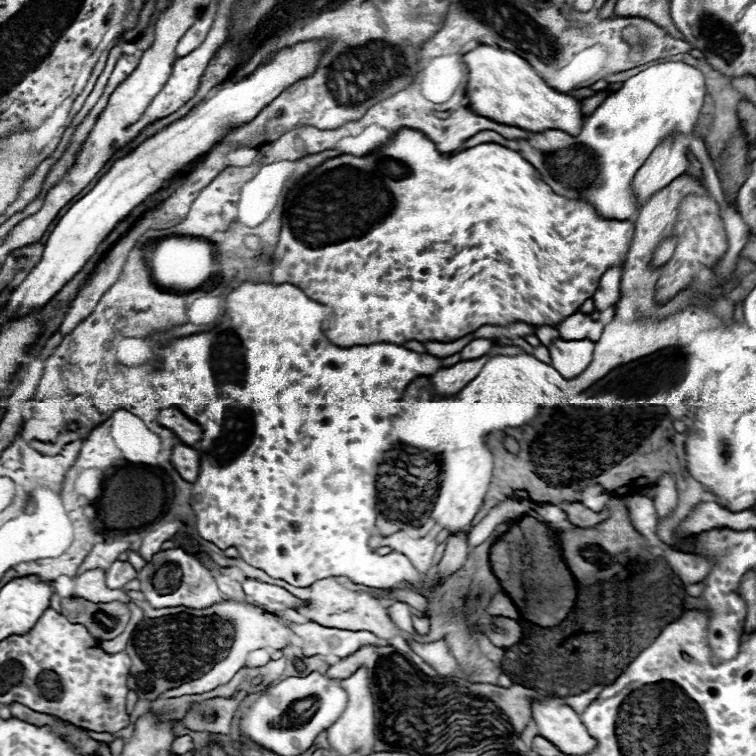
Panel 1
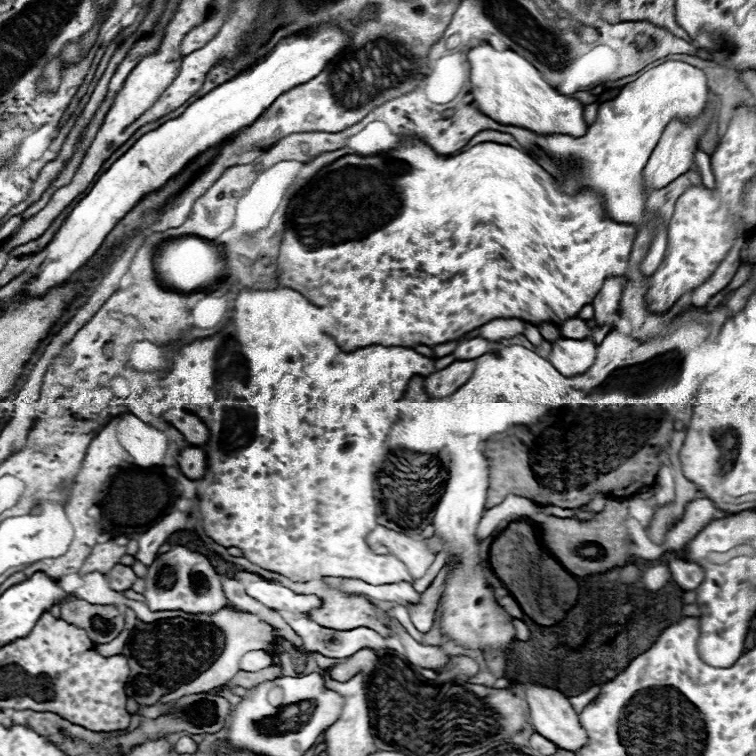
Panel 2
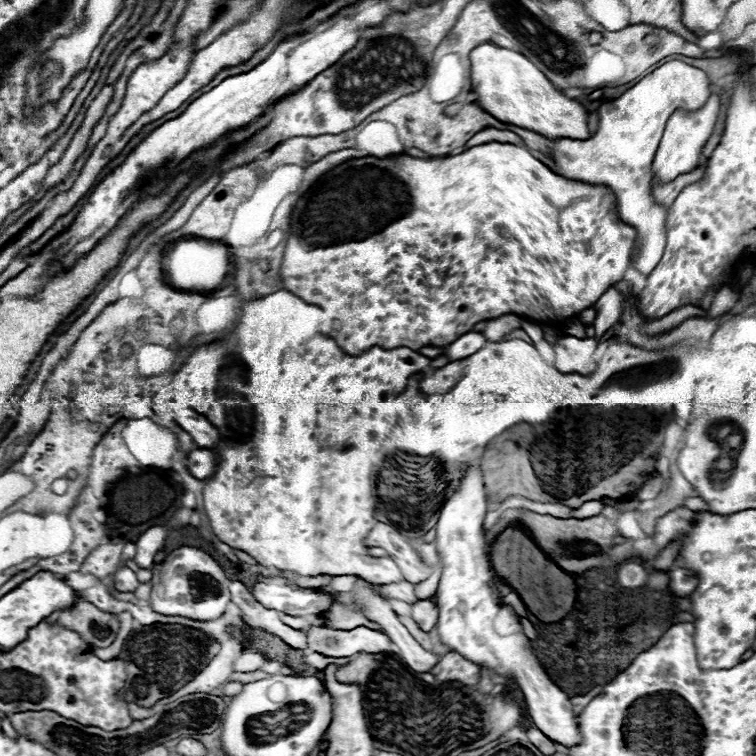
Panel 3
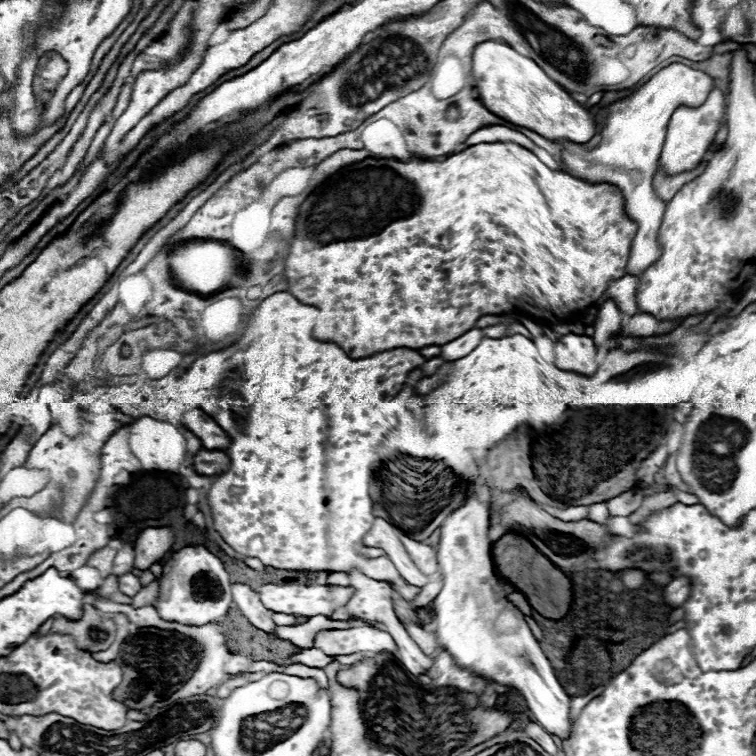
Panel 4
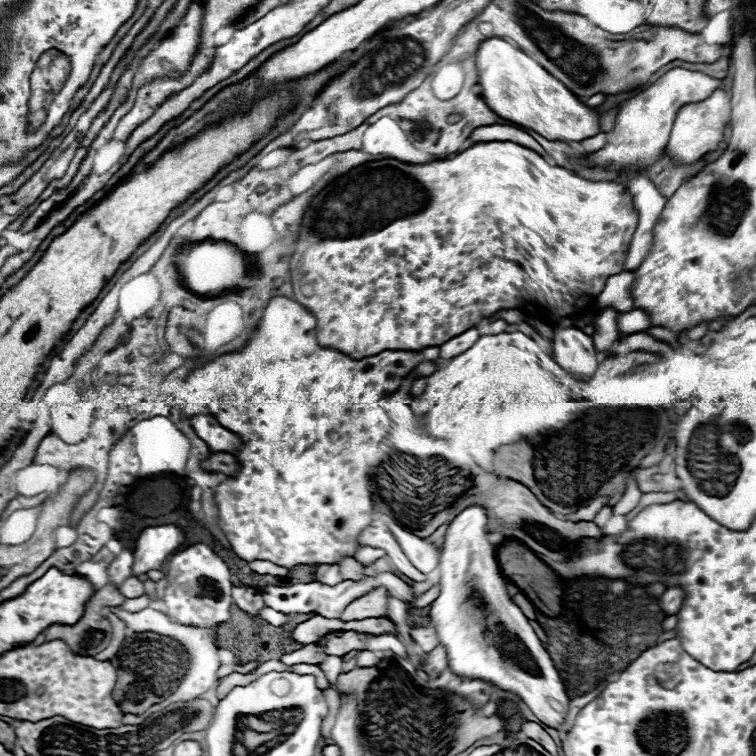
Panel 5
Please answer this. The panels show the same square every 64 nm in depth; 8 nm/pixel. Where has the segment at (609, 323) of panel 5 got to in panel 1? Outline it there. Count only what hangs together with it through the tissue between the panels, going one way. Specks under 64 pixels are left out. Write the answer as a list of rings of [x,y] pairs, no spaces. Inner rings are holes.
[[[608,268],[604,272],[604,276],[600,278],[600,284],[598,284],[598,288],[592,296],[598,310],[606,310],[608,306],[618,302],[620,280],[622,280],[622,270],[620,268]]]

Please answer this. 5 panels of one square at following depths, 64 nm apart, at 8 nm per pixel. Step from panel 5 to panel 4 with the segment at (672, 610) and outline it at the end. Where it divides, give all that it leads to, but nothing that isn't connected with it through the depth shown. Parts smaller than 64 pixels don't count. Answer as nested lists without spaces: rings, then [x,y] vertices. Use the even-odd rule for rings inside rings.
[[[676,576],[664,588],[664,600],[676,608],[688,600],[690,590],[692,590],[692,582],[686,576]]]

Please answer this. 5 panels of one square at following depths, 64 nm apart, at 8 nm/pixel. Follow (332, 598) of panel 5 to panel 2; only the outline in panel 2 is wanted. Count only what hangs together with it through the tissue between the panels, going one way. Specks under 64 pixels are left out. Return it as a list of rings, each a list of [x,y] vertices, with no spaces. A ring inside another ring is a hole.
[[[254,580],[250,584],[246,584],[246,592],[248,596],[252,596],[254,600],[258,600],[260,604],[272,608],[272,610],[286,610],[286,612],[296,612],[296,614],[306,614],[312,608],[320,606],[320,600],[316,596],[302,596],[296,594],[280,584],[272,584],[272,582],[264,582],[264,580]]]

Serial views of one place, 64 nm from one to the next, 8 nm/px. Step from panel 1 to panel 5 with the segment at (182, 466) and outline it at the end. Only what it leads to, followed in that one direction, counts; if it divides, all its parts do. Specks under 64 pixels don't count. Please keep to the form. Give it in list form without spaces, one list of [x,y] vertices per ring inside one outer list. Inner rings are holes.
[[[212,452],[208,458],[202,460],[200,466],[206,472],[222,472],[226,476],[232,476],[232,474],[236,474],[240,470],[240,464],[228,452]]]

